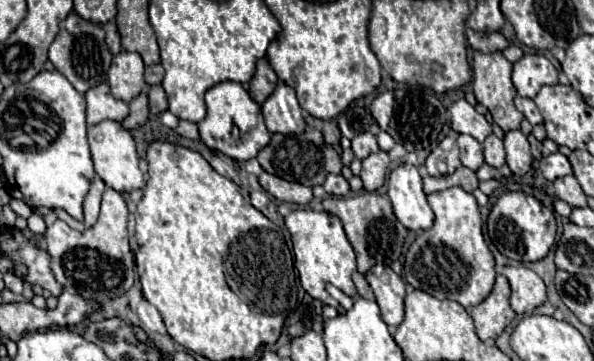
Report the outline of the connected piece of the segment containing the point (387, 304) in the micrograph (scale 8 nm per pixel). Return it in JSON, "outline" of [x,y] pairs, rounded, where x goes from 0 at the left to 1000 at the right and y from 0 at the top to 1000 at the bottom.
{"outline":[[[626,737],[616,753],[616,776],[633,820],[633,837],[643,864],[643,886],[653,898],[657,920],[670,909],[680,881],[680,776],[660,753],[657,737]]]}

